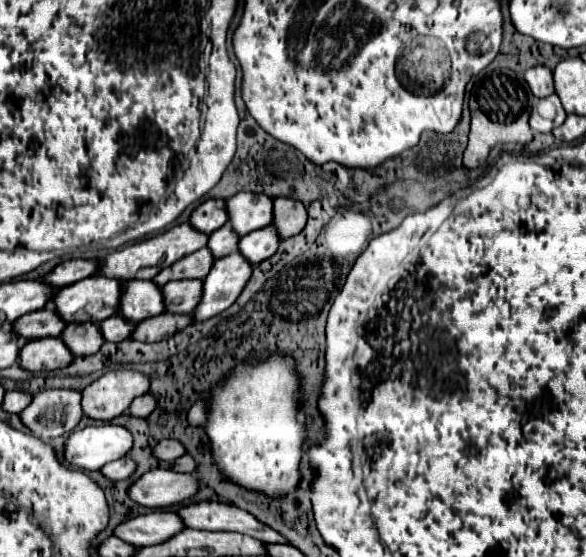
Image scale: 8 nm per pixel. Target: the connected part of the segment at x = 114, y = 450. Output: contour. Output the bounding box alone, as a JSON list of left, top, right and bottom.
[64,425,132,471]

